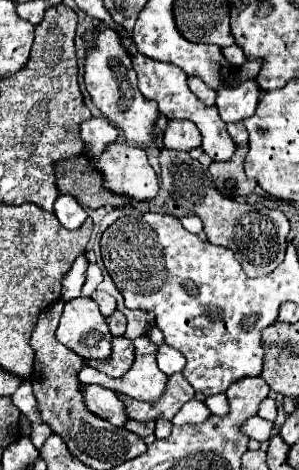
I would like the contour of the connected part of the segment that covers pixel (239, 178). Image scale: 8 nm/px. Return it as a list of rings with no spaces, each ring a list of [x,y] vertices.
[[[238,145],[234,155],[228,161],[224,161],[224,163],[214,161],[210,165],[210,169],[208,169],[214,183],[216,183],[216,189],[228,199],[246,197],[256,187],[256,181],[248,179],[246,173],[244,173],[244,157],[246,157],[246,153],[248,153],[248,145]]]

